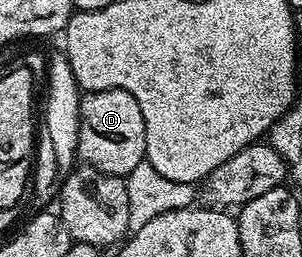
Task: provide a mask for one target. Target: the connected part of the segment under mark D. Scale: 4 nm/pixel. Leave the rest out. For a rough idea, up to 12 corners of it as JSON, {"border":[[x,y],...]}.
{"border":[[125,89],[79,101],[77,158],[106,175],[146,158],[144,113]]}

